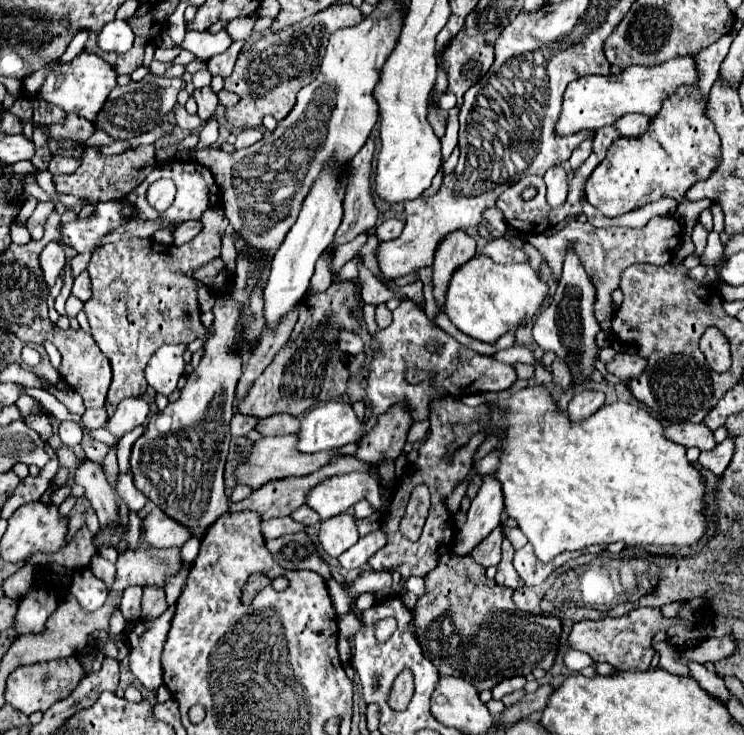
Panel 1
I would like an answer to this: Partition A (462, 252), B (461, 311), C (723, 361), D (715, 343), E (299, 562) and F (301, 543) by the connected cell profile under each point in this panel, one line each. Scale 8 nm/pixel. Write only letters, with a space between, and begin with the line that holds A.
A
B
C D
E F

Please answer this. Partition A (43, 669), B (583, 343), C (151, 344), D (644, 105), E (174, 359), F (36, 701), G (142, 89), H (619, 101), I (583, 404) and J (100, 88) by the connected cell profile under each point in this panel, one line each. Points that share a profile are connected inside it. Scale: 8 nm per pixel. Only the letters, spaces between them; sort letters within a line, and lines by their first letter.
A F
B
C
D H
E
G
I
J

